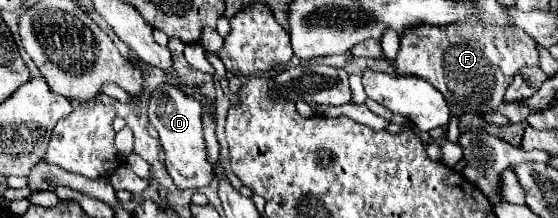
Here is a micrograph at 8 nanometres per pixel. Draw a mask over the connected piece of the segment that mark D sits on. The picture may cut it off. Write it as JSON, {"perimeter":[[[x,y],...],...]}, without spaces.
{"perimeter":[[[173,85],[165,89],[157,89],[151,93],[149,101],[149,119],[157,129],[161,143],[165,147],[165,167],[179,189],[201,189],[211,183],[213,169],[207,161],[207,147],[203,139],[203,113],[201,103],[181,95],[181,91]]]}

